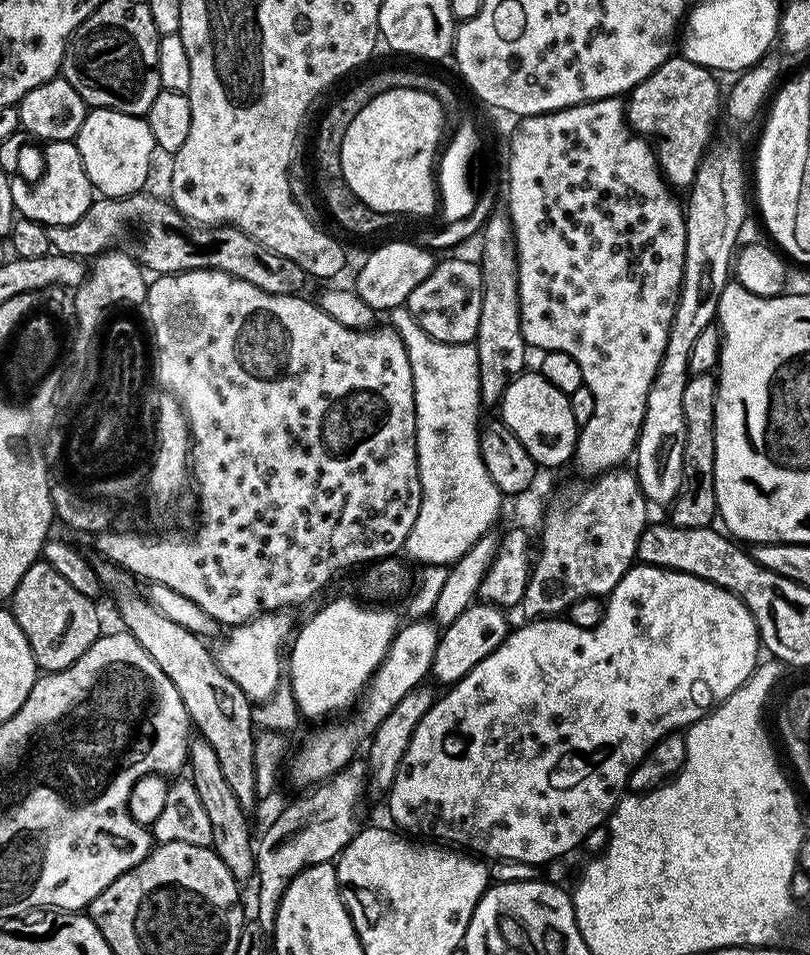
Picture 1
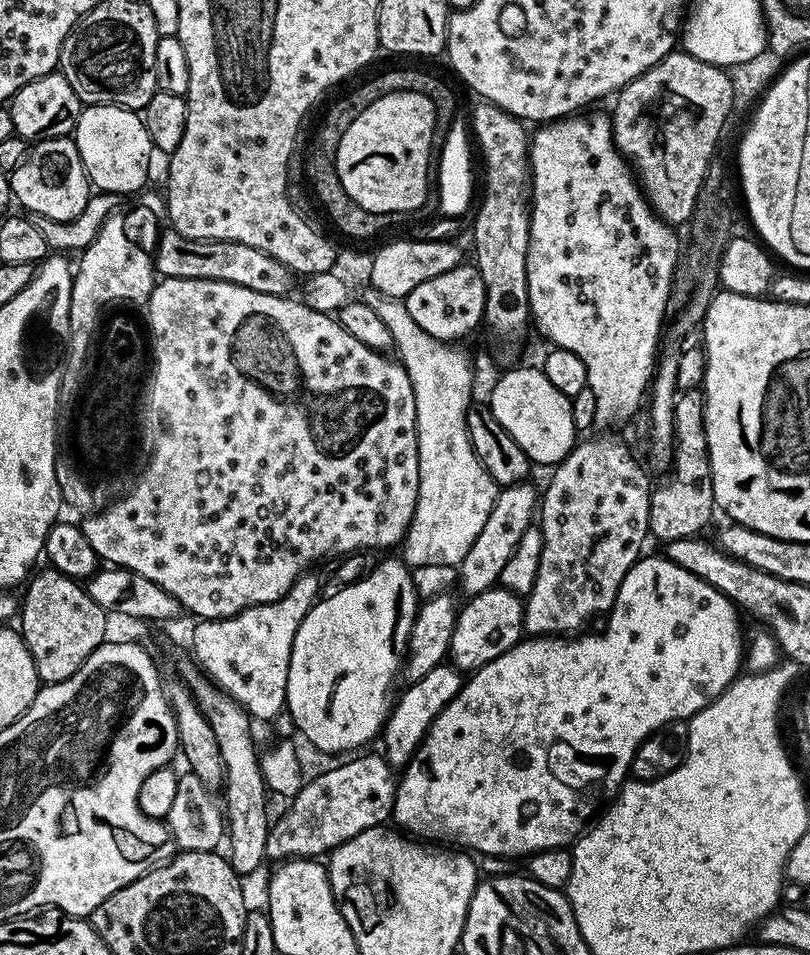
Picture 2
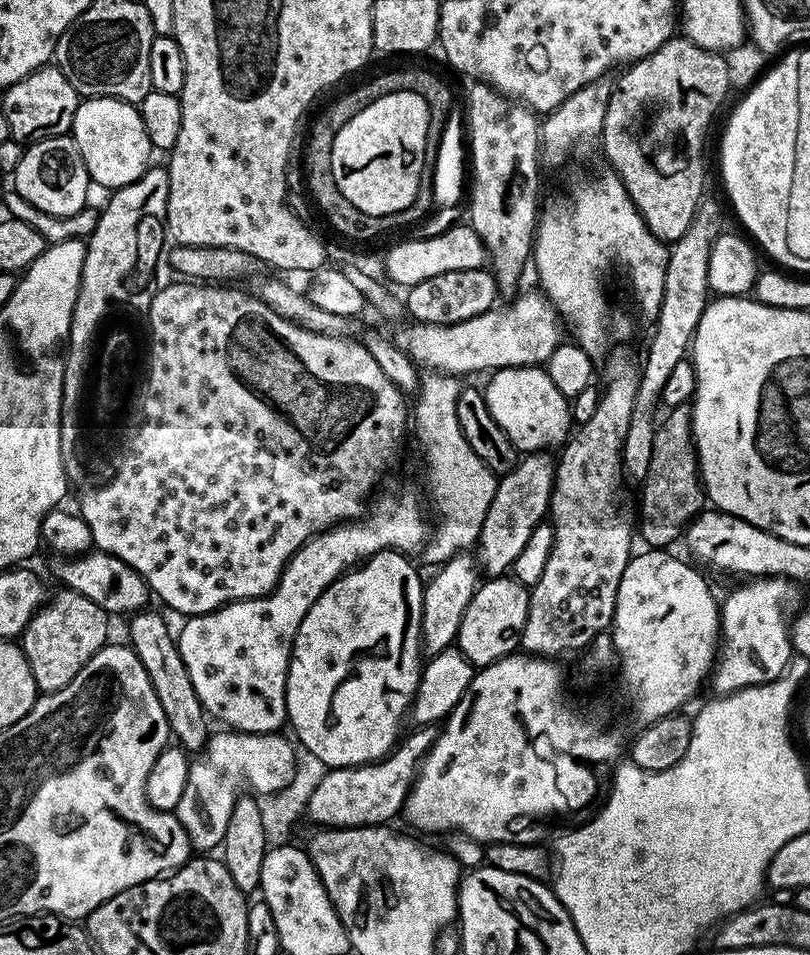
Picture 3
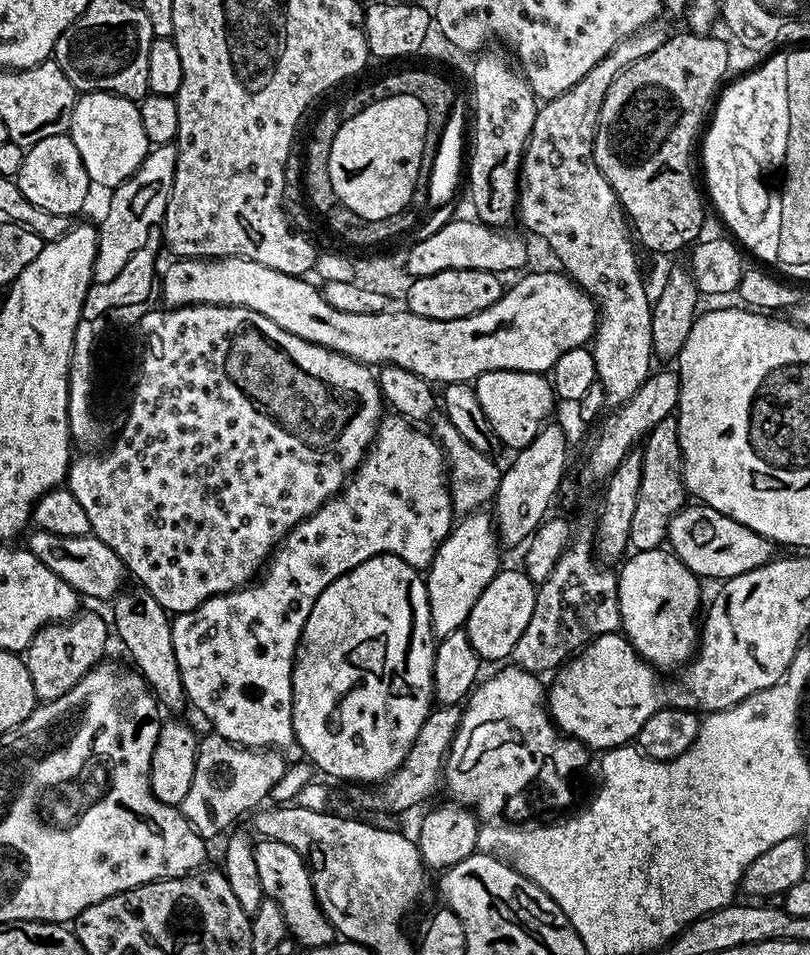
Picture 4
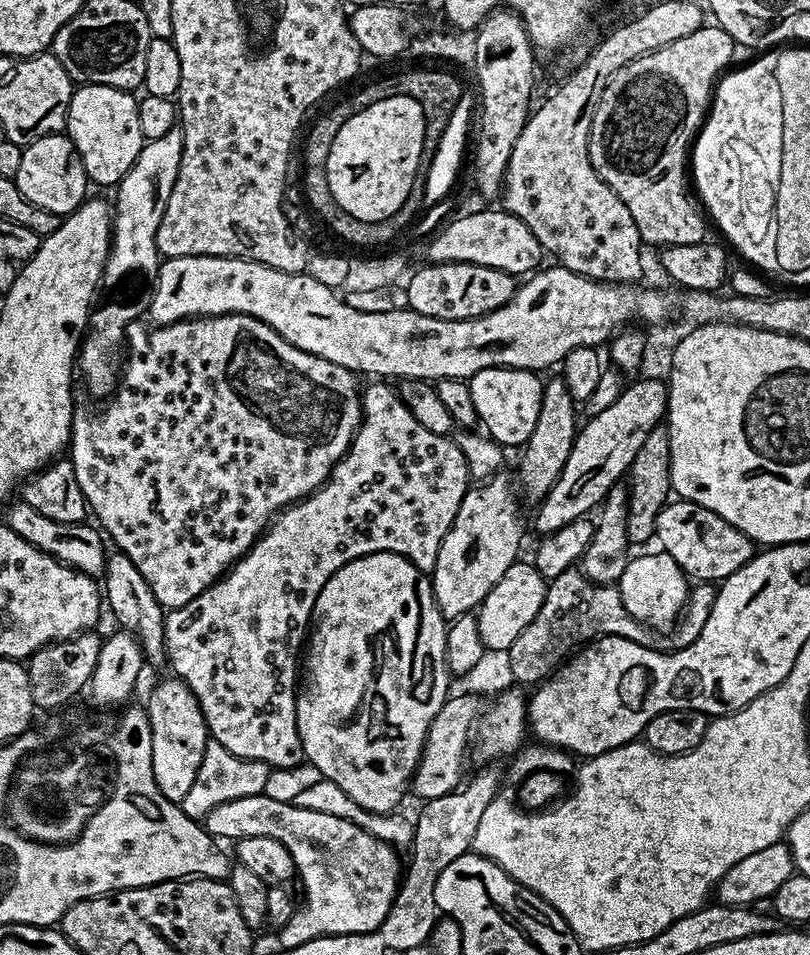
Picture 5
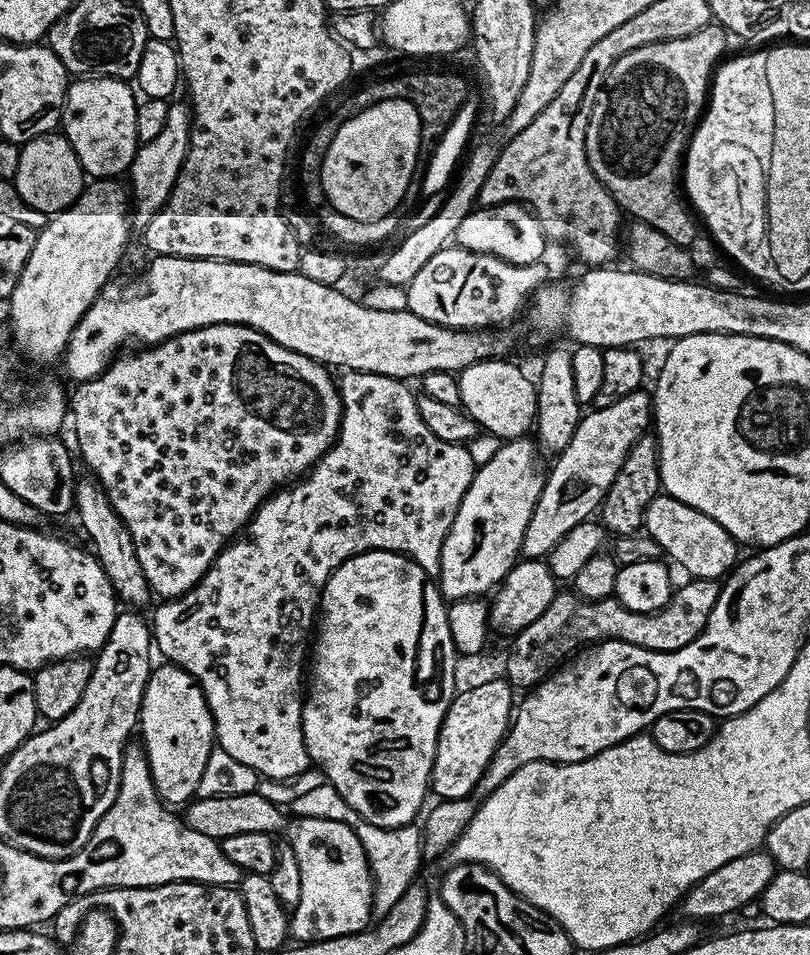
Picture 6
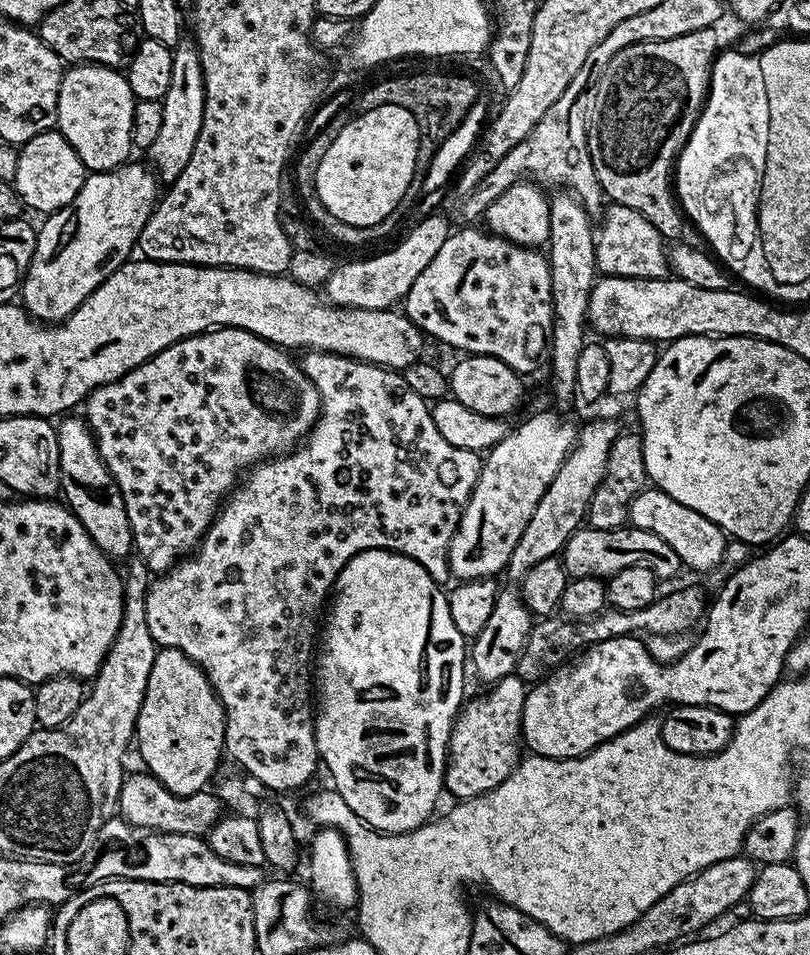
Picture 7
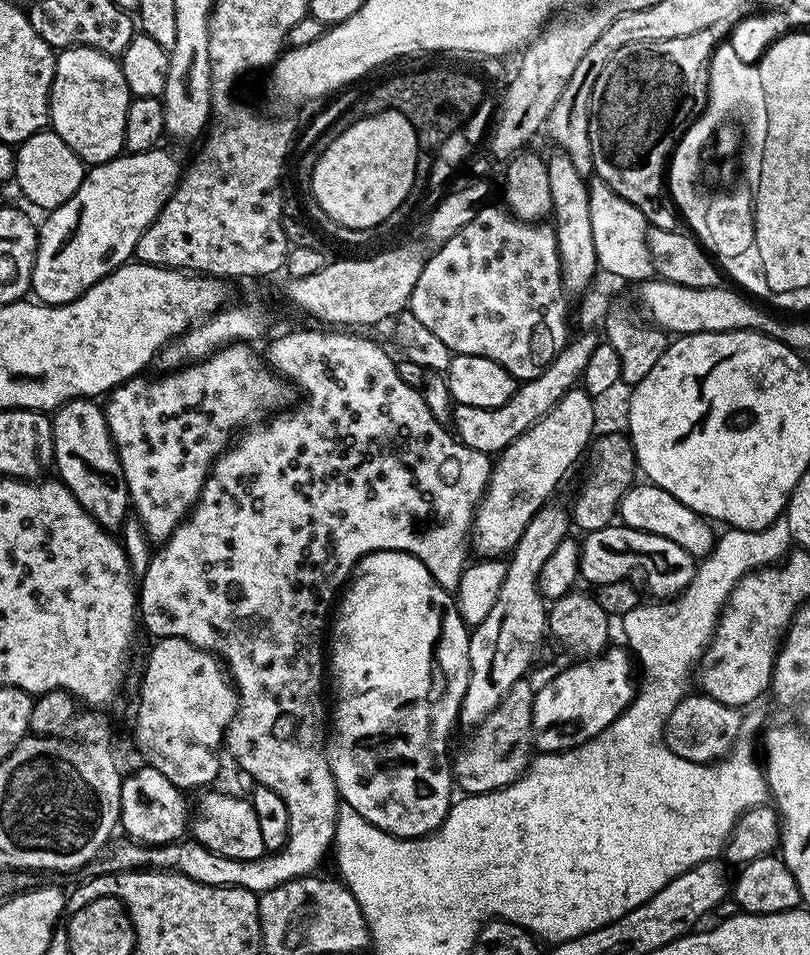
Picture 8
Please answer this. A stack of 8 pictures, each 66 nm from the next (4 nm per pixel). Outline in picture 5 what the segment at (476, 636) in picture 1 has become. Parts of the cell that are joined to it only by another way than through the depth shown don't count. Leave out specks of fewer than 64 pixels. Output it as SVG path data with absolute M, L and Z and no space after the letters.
M517 562L510 566L510 570L506 570L506 574L502 574L494 590L486 594L486 598L474 613L478 622L478 634L482 634L482 642L489 653L507 653L514 638L518 638L518 634L522 634L522 630L526 630L526 626L534 622L534 614L542 610L547 589L544 575L537 570L535 563Z

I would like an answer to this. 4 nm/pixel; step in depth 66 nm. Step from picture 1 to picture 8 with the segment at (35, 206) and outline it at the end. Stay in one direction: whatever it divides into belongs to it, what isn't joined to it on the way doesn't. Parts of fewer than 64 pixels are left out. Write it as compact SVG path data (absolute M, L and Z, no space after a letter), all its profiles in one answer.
M51 130L36 132L16 148L15 187L20 187L25 198L43 210L65 204L84 181L85 171L84 161L74 150L70 150L70 146L66 146L66 142L62 142L58 133Z

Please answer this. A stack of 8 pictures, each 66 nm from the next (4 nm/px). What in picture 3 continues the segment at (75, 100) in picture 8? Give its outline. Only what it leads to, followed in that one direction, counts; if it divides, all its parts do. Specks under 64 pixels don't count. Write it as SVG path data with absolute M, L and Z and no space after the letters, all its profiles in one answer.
M109 96L81 99L70 135L76 141L89 177L107 190L130 186L130 182L142 178L142 174L150 167L148 159L154 155L139 107Z

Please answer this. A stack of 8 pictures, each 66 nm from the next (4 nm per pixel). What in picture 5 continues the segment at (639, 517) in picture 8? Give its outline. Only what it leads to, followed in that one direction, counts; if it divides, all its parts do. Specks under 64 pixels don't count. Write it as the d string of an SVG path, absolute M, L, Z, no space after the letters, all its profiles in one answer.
M679 498L665 504L664 509L658 514L655 539L660 540L659 547L668 552L670 558L674 558L674 562L678 562L684 575L696 582L722 582L730 574L738 571L754 555L754 542L749 536L730 526L730 522L718 518L714 510L706 510L694 502Z

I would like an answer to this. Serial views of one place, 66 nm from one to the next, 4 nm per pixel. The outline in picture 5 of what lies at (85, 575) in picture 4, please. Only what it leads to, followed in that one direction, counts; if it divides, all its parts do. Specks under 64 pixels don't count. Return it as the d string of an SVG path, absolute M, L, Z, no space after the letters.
M23 502L11 504L7 505L9 508L5 510L2 520L10 530L14 530L14 534L18 534L23 540L30 542L30 546L50 554L55 560L62 561L66 566L76 569L77 572L93 578L103 577L106 540L91 523L88 525L88 522L78 524L54 522L50 518L46 518L46 514L38 514L38 510L34 510L34 506Z

